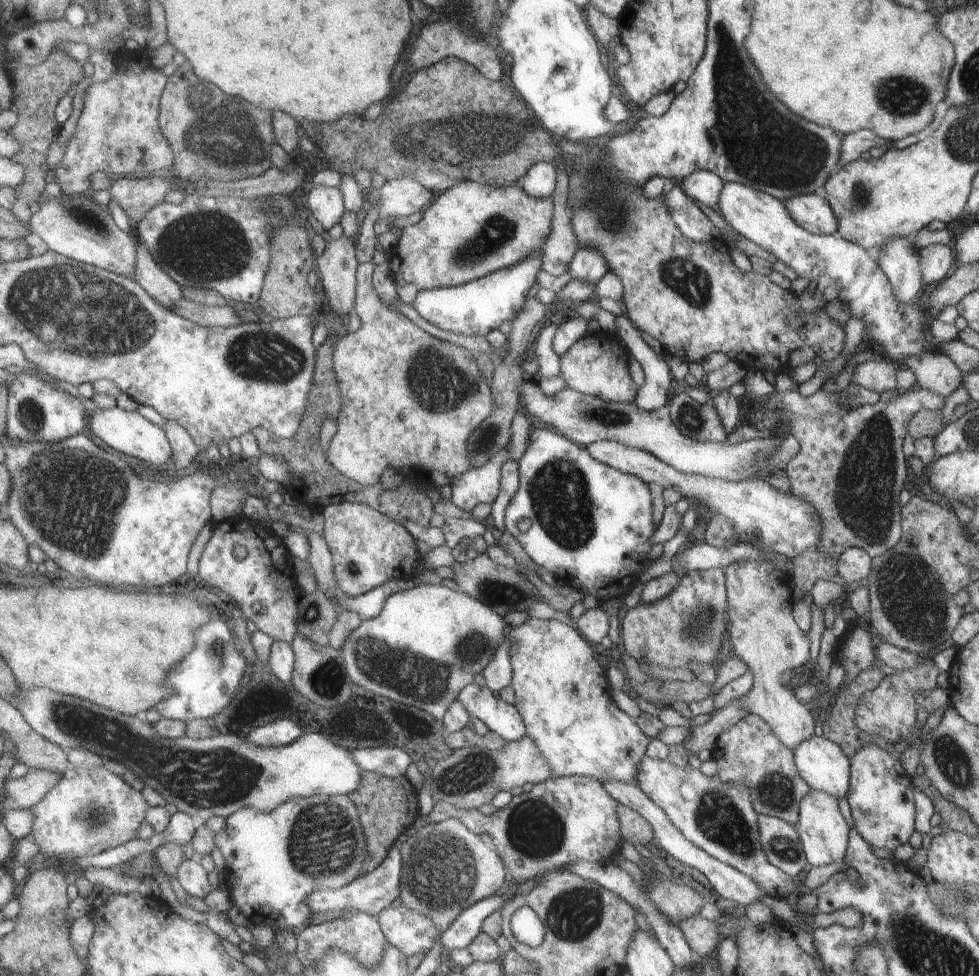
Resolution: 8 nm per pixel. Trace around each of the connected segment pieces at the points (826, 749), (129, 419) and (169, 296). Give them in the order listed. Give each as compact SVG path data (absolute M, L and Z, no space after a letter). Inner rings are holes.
M811 736L791 752L799 776L809 784L811 790L827 792L837 800L847 796L851 762L843 756L839 744L827 740L825 736Z
M111 408L111 410L97 410L93 416L89 416L89 426L91 434L99 440L103 440L107 446L135 456L143 462L149 462L151 466L161 466L173 460L173 446L169 442L169 434L165 432L165 428L155 426L153 422L149 422L147 418L143 418L137 412L129 412L125 408Z
M139 242L139 260L137 260L137 282L163 306L173 310L183 298L185 290L175 282L155 260L153 252Z

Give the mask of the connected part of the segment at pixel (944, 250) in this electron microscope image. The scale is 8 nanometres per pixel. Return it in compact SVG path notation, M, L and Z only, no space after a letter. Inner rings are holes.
M933 244L919 250L919 266L921 266L921 280L925 284L939 284L945 280L949 266L953 264L955 252L949 246Z

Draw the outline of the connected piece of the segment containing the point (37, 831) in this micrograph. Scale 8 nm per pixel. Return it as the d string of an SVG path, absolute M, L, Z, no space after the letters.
M73 766L53 792L49 792L41 804L31 808L35 814L31 836L41 854L57 856L67 862L81 860L81 856L97 856L103 850L137 838L149 808L149 800L143 792L115 772L109 772L105 766L93 770Z

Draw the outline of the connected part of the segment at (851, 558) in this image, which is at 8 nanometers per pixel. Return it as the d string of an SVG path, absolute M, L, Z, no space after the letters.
M849 548L837 558L837 572L841 580L847 582L847 586L855 586L859 582L865 582L865 578L873 570L873 558L859 548Z

